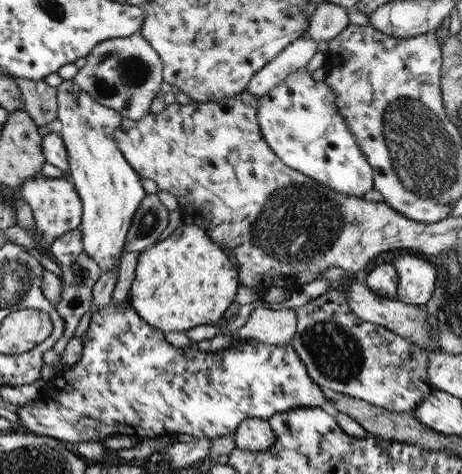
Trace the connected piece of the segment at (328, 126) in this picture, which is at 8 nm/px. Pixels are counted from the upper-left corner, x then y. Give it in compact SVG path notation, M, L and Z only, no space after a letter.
M300 67L266 95L259 96L256 107L259 131L271 151L287 167L331 190L361 198L372 190L371 167L338 114L334 93L321 80L314 81L310 74Z

